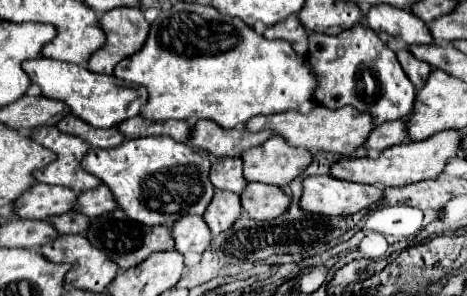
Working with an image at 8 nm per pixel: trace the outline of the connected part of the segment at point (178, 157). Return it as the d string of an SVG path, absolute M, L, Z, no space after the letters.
M164 135L130 139L114 149L90 149L82 159L82 167L112 189L114 199L130 219L166 227L172 227L178 217L202 215L206 211L214 193L208 175L210 165L210 153L190 149L190 145Z

